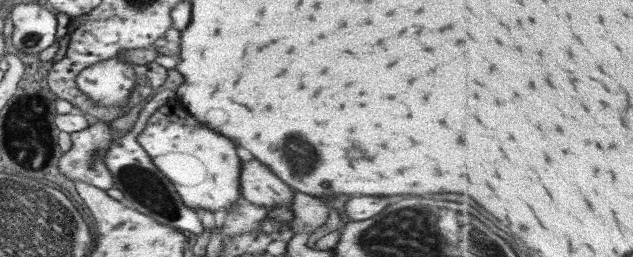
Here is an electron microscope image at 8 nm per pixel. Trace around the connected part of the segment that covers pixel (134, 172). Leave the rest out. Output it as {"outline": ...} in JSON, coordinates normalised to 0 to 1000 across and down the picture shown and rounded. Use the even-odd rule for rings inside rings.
{"outline":[[[269,342],[258,346],[227,401],[212,494],[174,560],[174,576],[167,591],[167,650],[179,681],[182,732],[193,743],[194,782],[209,813],[218,813],[221,829],[231,829],[234,844],[243,844],[246,860],[256,860],[259,875],[294,891],[294,899],[316,914],[324,891],[319,883],[310,821],[288,790],[273,712],[240,634],[239,611],[216,545],[239,447],[265,393],[275,385],[278,366],[276,350]]]}

